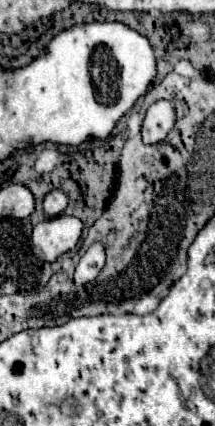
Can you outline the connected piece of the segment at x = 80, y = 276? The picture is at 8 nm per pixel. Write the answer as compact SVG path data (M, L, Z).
M101 241L91 243L91 247L83 253L77 269L75 269L75 283L85 285L93 281L105 265L105 245Z

